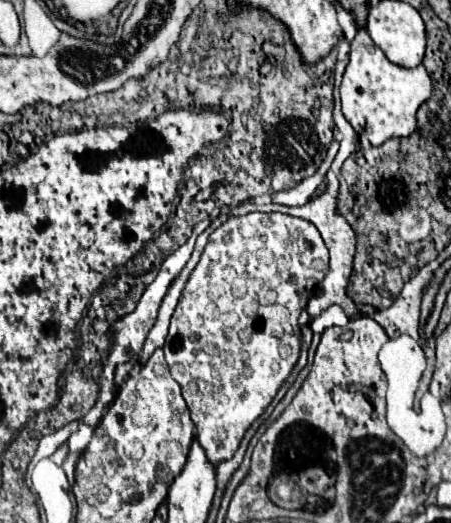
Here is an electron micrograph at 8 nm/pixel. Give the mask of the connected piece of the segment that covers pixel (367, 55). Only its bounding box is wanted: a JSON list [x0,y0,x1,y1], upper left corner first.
[341,29,431,145]

